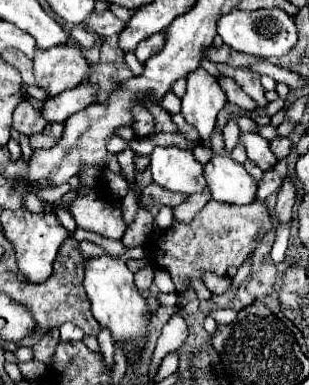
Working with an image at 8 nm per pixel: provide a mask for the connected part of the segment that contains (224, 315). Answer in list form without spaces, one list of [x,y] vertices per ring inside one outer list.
[[[227,307],[227,309],[215,309],[215,311],[211,311],[209,315],[211,315],[219,325],[229,325],[229,323],[235,321],[237,309],[233,309],[233,307]]]

